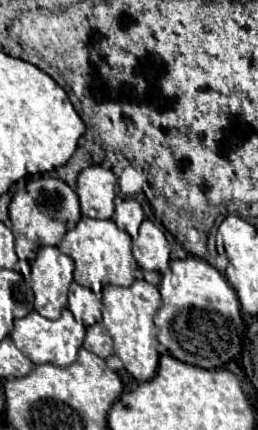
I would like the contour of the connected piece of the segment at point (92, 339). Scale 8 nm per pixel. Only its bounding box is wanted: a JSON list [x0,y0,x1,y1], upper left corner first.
[84,323,114,359]

